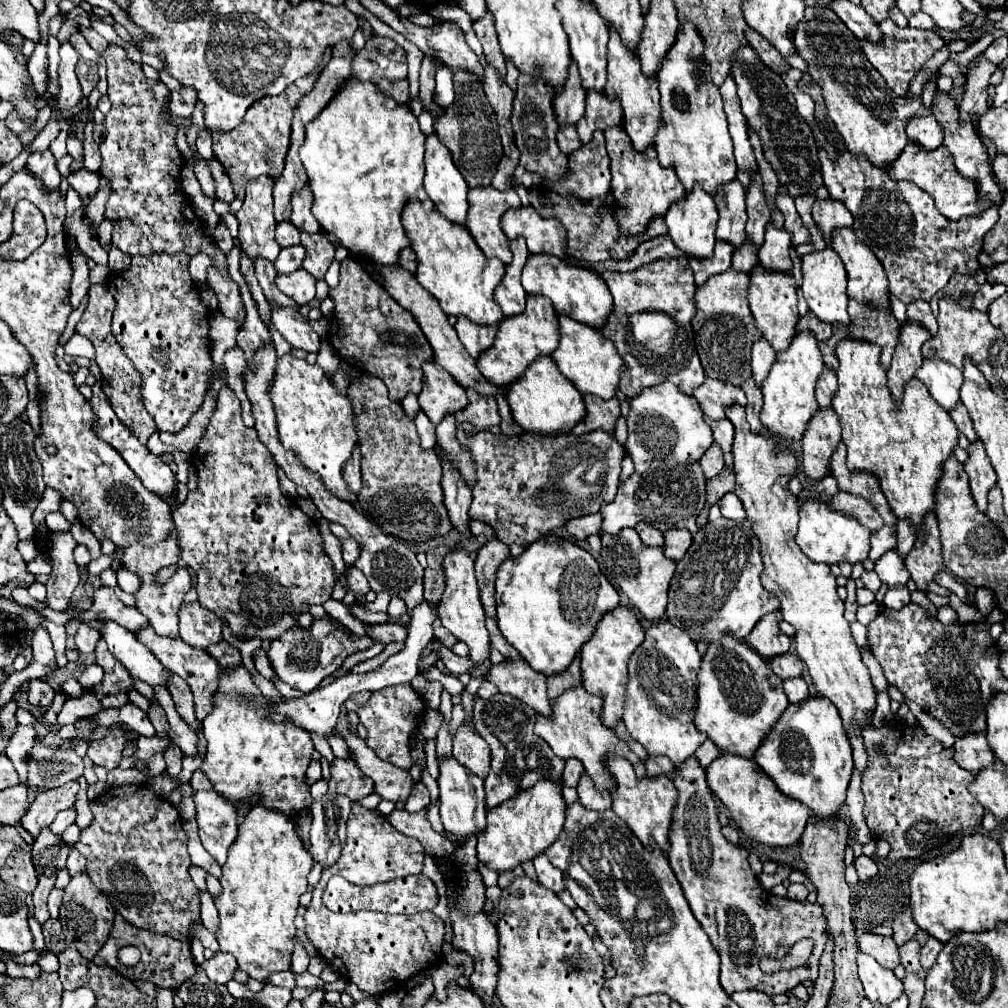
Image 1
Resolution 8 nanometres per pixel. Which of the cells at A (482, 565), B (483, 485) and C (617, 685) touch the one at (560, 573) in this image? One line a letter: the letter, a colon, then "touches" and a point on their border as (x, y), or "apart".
A: touches (495, 588)
B: touches (535, 540)
C: touches (595, 629)

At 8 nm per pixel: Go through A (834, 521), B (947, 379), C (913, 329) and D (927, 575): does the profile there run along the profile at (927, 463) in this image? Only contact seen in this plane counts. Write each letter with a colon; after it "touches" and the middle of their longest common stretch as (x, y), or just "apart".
A: apart
B: touches (930, 395)
C: touches (889, 390)
D: touches (923, 526)

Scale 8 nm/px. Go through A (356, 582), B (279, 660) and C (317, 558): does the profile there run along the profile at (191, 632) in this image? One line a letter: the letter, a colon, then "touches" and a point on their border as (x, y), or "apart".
A: apart
B: apart
C: touches (208, 610)

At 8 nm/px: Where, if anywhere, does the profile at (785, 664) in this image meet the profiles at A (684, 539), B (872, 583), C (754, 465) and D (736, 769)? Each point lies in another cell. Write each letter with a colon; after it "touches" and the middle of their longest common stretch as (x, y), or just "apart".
A: apart
B: apart
C: touches (800, 659)
D: apart

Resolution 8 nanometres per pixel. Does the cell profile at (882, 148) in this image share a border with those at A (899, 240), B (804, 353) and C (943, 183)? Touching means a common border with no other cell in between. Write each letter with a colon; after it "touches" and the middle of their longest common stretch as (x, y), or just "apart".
A: touches (866, 159)
B: apart
C: touches (897, 156)

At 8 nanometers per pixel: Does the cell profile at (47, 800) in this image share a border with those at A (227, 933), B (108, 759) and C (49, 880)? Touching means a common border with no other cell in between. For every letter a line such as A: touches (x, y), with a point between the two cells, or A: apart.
A: apart
B: apart
C: touches (41, 830)

